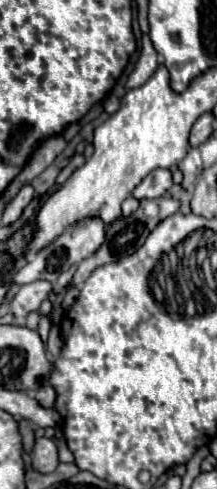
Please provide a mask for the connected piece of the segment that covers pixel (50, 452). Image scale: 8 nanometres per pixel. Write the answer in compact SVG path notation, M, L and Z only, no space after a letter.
M36 438L34 450L32 450L32 466L38 472L54 472L60 464L58 456L58 444L50 438Z

